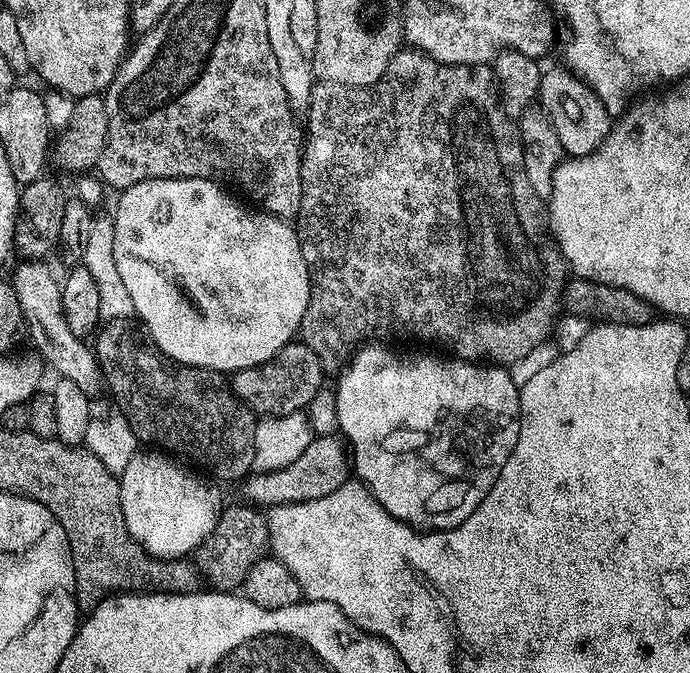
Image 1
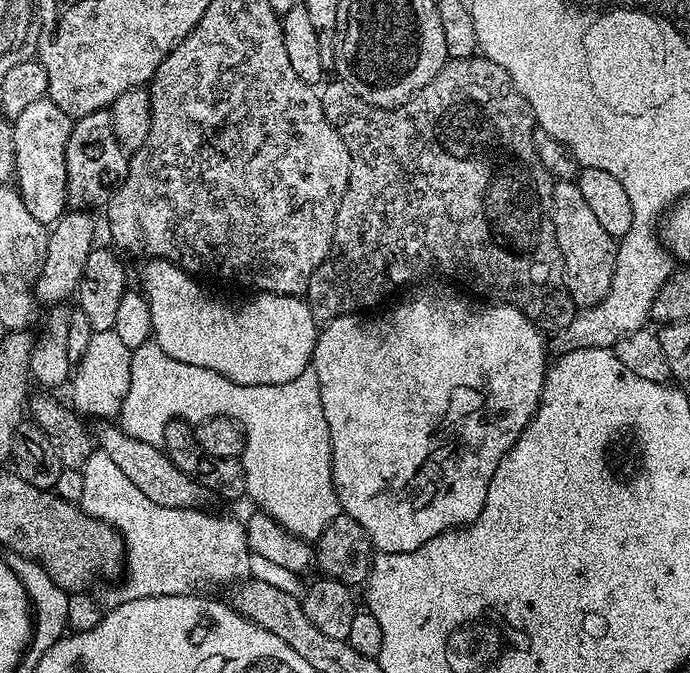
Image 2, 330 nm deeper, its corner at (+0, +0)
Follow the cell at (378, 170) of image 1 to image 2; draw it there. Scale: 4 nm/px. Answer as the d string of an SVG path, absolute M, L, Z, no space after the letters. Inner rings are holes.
M483 54L472 56L469 60L449 60L444 69L424 89L412 96L397 108L379 108L363 100L358 93L348 87L343 80L333 79L333 84L325 83L320 92L322 110L326 118L338 130L338 134L346 142L350 154L350 178L346 186L346 194L338 206L336 215L336 233L332 239L332 253L314 270L308 283L306 299L310 314L317 325L329 324L343 316L354 316L380 303L392 291L416 280L419 276L436 270L440 276L453 276L460 284L469 288L469 293L477 292L485 301L498 304L509 304L517 308L531 324L535 324L544 334L561 332L576 317L578 311L572 303L572 295L568 292L564 275L564 259L558 246L558 238L554 230L552 217L553 179L542 166L542 158L538 158L538 150L534 150L534 134L538 130L536 118L533 116L526 98L514 86L510 74L502 70L494 61Z

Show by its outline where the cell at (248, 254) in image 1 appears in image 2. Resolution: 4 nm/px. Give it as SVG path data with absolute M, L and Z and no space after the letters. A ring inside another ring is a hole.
M152 258L144 268L142 293L149 302L150 318L153 319L152 336L154 342L170 358L186 362L190 366L202 366L222 374L239 384L258 386L259 384L285 384L312 363L312 352L316 348L318 325L310 314L307 299L299 296L283 296L273 292L253 295L253 300L245 302L241 308L227 308L216 300L200 293L193 277L168 260Z

